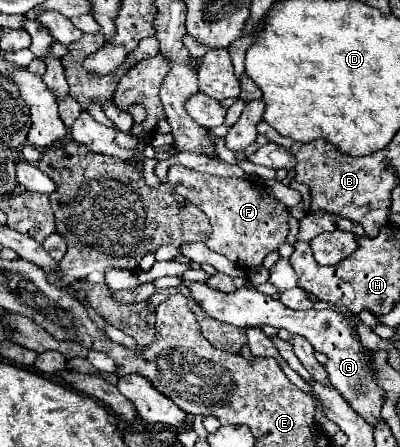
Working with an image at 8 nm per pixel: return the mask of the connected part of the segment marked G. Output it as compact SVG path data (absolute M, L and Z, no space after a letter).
M182 279L182 285L190 289L190 295L194 303L214 317L216 321L236 325L236 327L262 327L262 325L272 325L276 329L286 329L292 335L302 335L316 351L322 351L328 357L328 363L324 365L330 383L340 391L340 395L350 403L350 407L372 427L376 427L382 419L380 409L384 405L384 389L376 385L376 373L368 355L368 349L360 343L360 337L356 335L352 323L340 315L334 309L324 309L324 311L294 311L286 309L278 299L268 297L256 289L236 289L234 293L222 293L216 291L204 283L192 283Z

